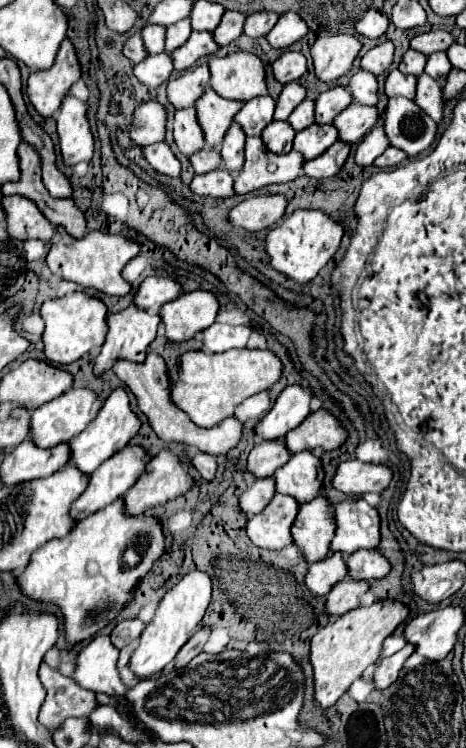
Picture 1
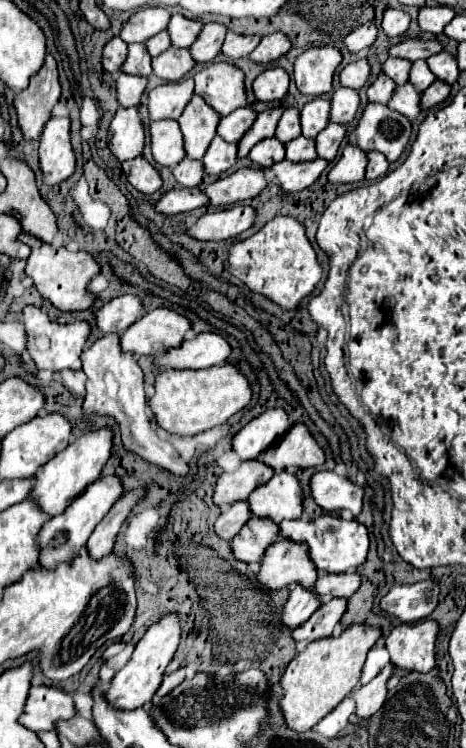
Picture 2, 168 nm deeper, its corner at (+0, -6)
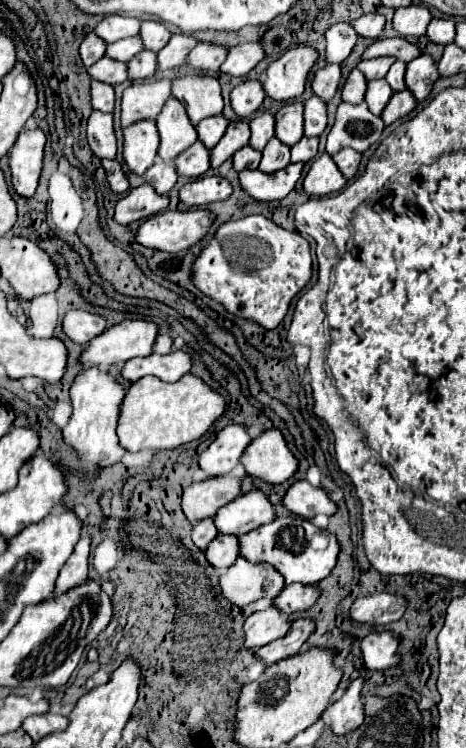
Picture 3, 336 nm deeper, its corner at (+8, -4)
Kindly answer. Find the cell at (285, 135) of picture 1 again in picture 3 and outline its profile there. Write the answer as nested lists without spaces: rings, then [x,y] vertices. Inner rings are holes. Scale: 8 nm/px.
[[[245,146],[245,148],[241,148],[239,152],[233,154],[233,166],[239,172],[247,170],[247,168],[255,170],[255,168],[259,168],[259,164],[261,164],[261,152],[257,152],[255,148]]]

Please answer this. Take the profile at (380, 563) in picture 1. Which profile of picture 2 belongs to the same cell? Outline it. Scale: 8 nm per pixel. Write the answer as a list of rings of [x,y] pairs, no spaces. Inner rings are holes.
[[[318,572],[317,582],[313,586],[313,592],[321,598],[349,598],[353,590],[361,584],[361,578],[357,578],[357,572],[353,574],[329,574]]]

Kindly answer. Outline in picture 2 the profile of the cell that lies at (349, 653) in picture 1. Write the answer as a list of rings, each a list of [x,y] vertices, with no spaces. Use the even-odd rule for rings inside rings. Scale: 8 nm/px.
[[[349,626],[341,636],[329,636],[309,644],[301,654],[297,654],[285,668],[281,676],[283,698],[279,702],[285,726],[293,732],[311,730],[323,716],[327,716],[361,678],[365,656],[369,648],[381,636],[379,628],[373,626]]]

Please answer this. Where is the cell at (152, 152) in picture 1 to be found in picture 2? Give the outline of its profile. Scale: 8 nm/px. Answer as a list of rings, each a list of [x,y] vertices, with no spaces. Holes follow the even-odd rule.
[[[133,158],[133,160],[125,160],[123,164],[123,172],[127,176],[127,182],[143,192],[143,194],[155,194],[161,188],[161,176],[155,170],[155,166],[151,166],[145,158]]]

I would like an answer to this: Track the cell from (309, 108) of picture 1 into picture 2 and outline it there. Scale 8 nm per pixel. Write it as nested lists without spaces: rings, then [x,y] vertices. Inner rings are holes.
[[[285,108],[281,118],[279,118],[279,124],[277,124],[277,130],[275,130],[275,138],[279,142],[289,142],[297,136],[301,136],[301,126],[297,122],[297,114],[299,110],[297,108]]]

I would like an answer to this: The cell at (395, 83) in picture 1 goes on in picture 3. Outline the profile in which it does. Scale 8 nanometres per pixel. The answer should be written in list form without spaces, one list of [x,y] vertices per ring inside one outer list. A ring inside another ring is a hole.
[[[353,68],[345,86],[343,86],[343,102],[361,104],[365,100],[365,88],[367,88],[367,80],[365,80],[363,72]]]

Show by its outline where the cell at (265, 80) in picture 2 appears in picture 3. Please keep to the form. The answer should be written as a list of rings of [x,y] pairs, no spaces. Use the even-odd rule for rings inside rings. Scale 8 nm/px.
[[[247,80],[231,92],[231,106],[241,118],[251,116],[263,104],[263,100],[265,92],[261,92],[261,80]]]

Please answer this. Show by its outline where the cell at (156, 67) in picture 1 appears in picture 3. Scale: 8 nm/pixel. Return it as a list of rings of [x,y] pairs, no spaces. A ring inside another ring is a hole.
[[[99,80],[91,82],[91,104],[95,110],[113,112],[115,110],[115,88],[111,84],[101,84]]]

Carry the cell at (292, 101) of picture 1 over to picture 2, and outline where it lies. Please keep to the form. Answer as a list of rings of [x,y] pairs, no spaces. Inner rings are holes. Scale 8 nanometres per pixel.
[[[271,108],[271,110],[265,110],[261,114],[257,114],[253,126],[245,132],[245,136],[237,142],[237,158],[245,158],[249,154],[249,150],[265,140],[265,138],[271,138],[273,136],[273,130],[277,128],[277,118],[281,114],[281,108]]]

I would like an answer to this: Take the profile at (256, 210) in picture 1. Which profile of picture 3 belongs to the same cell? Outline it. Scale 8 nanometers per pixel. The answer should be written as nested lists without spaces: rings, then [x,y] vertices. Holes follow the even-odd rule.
[[[191,208],[191,210],[185,210],[185,212],[165,210],[165,212],[151,216],[147,222],[143,222],[139,226],[135,238],[137,238],[137,242],[141,242],[149,248],[157,248],[157,250],[163,250],[163,252],[179,252],[179,250],[191,248],[203,236],[207,236],[213,222],[215,222],[215,214],[211,210],[203,210],[203,208]]]

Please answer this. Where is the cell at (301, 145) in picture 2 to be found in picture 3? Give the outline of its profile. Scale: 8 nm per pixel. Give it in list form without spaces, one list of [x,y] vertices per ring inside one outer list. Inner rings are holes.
[[[277,138],[269,140],[269,144],[263,150],[263,160],[261,160],[259,170],[275,172],[275,170],[285,168],[291,162],[289,152],[291,152],[291,148],[287,144],[281,144],[281,140],[277,140]]]

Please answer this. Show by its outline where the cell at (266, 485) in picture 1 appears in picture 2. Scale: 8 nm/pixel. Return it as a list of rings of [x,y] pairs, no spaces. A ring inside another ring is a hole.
[[[235,502],[233,506],[229,506],[229,508],[225,508],[221,512],[221,516],[217,518],[213,530],[215,530],[215,534],[219,538],[231,540],[241,530],[241,526],[247,520],[249,520],[249,506],[247,506],[247,502]]]

